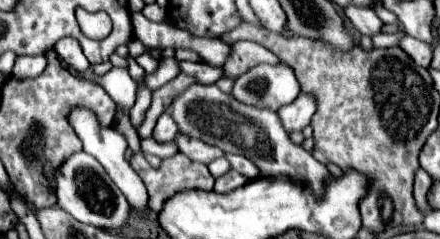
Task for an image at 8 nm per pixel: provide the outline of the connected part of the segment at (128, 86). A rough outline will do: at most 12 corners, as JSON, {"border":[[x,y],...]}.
{"border":[[91,68],[75,78],[99,84],[123,112],[135,104],[139,84],[125,68],[111,68],[103,76]]}

